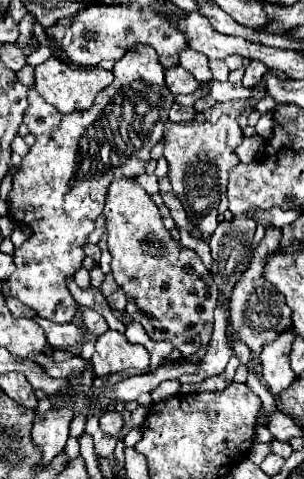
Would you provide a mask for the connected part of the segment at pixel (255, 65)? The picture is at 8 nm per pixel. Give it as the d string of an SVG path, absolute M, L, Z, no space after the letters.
M251 60L249 62L249 66L247 66L247 70L245 70L245 76L243 76L243 84L245 84L245 88L253 88L259 80L261 80L261 76L267 72L267 68L265 68L265 64L261 64L259 60Z

